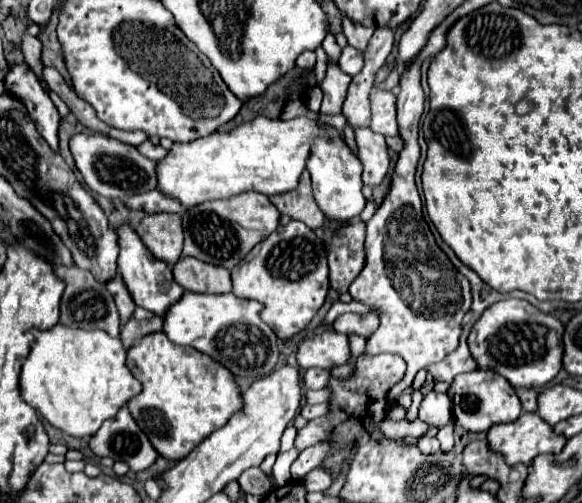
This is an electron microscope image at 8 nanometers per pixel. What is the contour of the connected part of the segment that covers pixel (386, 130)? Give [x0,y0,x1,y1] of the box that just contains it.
[370,88,398,136]

